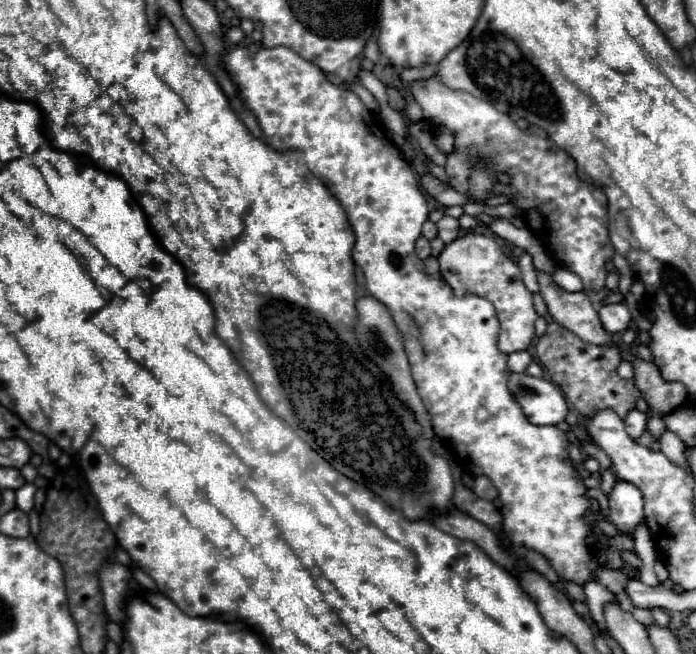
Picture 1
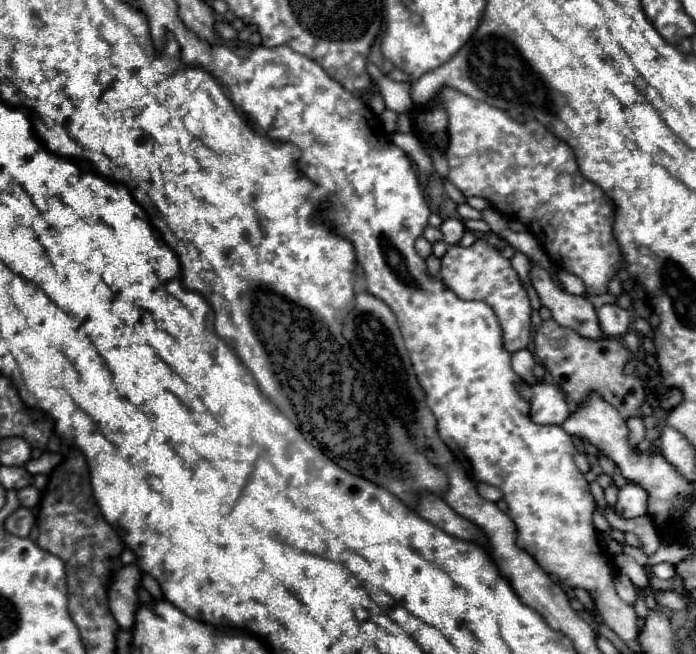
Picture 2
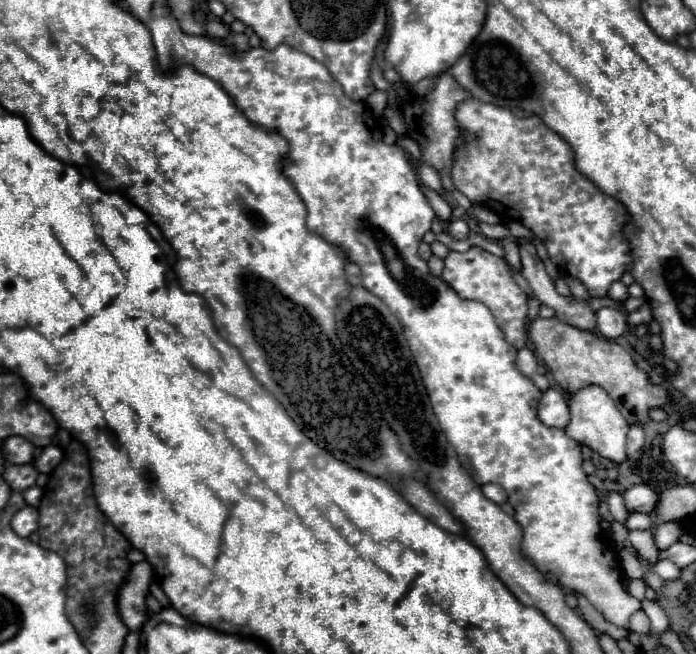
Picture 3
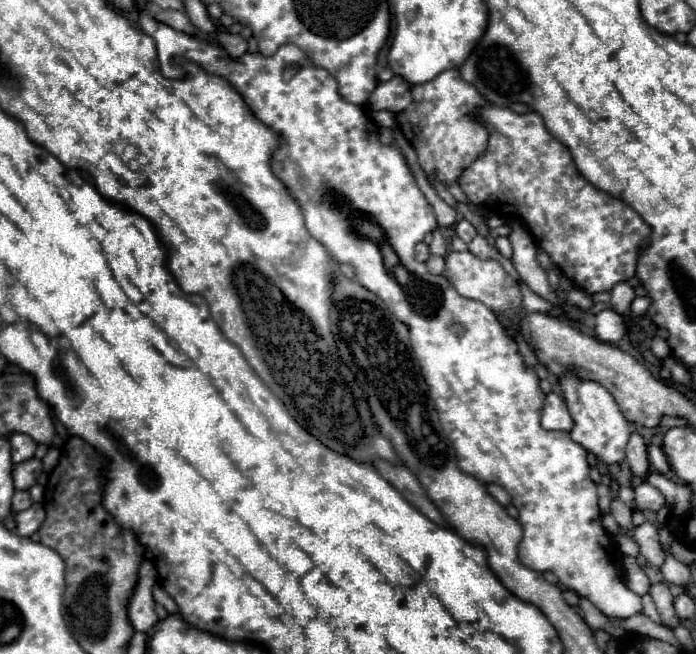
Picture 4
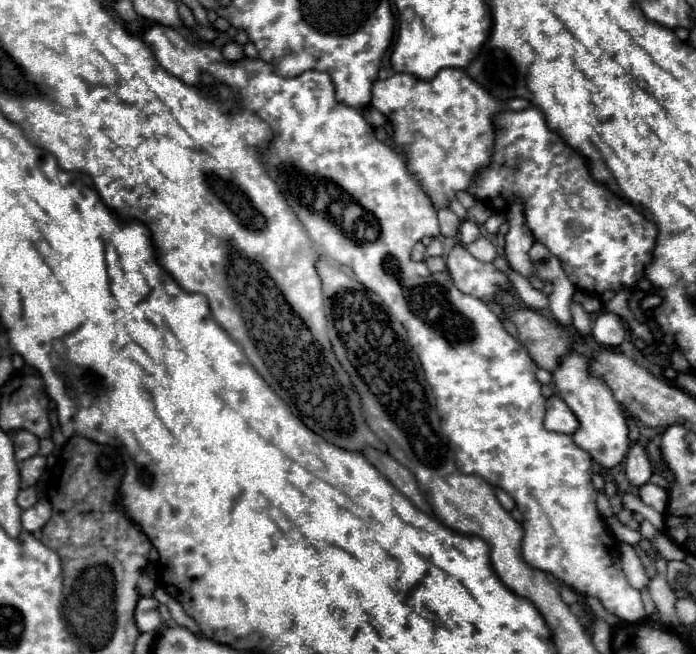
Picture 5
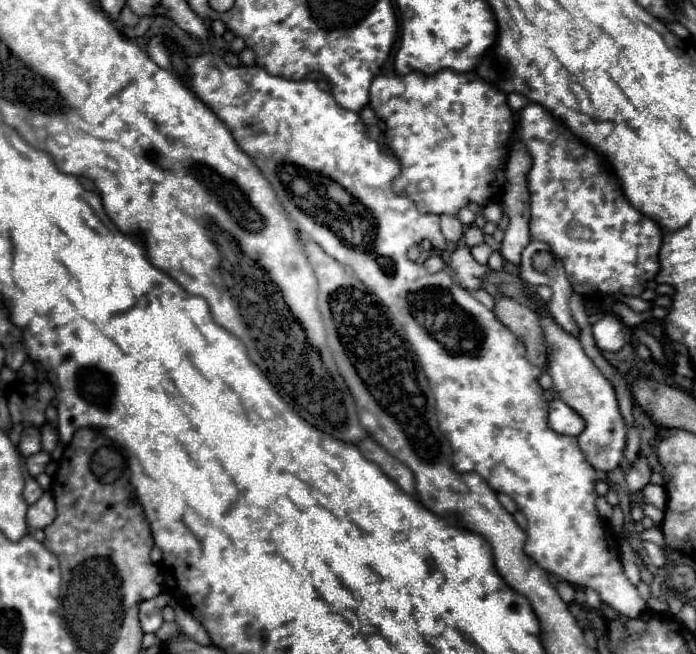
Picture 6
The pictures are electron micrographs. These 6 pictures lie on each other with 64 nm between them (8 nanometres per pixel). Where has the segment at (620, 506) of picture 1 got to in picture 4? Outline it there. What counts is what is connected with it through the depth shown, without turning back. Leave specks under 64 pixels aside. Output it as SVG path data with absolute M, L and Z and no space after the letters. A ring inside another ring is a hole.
M642 482L640 486L636 486L634 492L636 492L636 506L640 510L654 510L654 512L658 512L664 506L664 502L666 502L662 492L658 488L650 486L648 482Z

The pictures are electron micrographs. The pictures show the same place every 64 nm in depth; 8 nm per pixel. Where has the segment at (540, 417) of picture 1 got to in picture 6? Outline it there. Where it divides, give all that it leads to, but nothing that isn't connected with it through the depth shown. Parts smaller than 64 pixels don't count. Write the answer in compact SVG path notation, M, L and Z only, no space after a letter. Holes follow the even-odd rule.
M560 398L550 402L548 424L552 430L556 430L560 434L568 434L568 436L578 436L586 426L584 418L576 410L572 410L566 402L562 402Z

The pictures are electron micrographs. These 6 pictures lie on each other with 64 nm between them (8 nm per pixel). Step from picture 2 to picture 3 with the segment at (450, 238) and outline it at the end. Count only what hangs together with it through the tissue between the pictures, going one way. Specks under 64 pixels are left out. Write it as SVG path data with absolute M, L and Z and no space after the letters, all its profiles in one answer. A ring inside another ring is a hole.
M450 220L448 232L450 232L456 240L466 240L468 234L470 234L470 228L468 228L466 220Z

